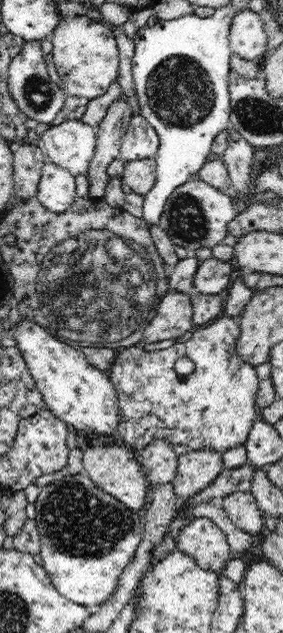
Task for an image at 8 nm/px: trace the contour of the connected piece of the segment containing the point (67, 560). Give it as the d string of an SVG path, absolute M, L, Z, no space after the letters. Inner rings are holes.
M84 473L65 475L42 486L36 502L36 525L41 542L42 567L48 572L56 589L70 602L95 610L104 605L118 589L120 575L134 559L143 541L144 517L121 501L98 489Z

